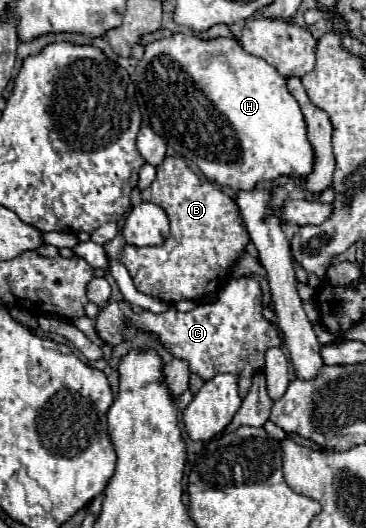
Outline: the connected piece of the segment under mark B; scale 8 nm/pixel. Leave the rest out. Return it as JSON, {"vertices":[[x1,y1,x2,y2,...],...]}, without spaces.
{"vertices":[[166,157,156,167,156,179,150,187,142,189,142,201,152,202,166,211,170,219,170,235,162,245,126,245,122,249,120,263,128,269,134,287,168,305,182,299,196,301,210,293,218,293,226,285,232,267,250,245,236,203,214,183,200,179,180,157]]}

